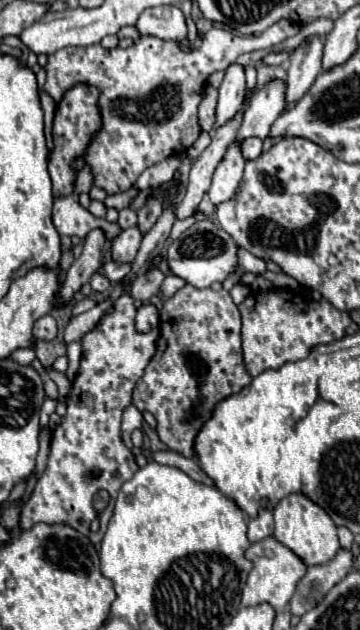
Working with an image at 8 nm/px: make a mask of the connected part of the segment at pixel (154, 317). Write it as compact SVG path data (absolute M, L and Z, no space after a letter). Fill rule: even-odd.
M143 304L139 310L137 310L137 318L135 318L135 328L139 334L147 334L151 332L153 328L159 326L159 312L155 306L147 306Z

